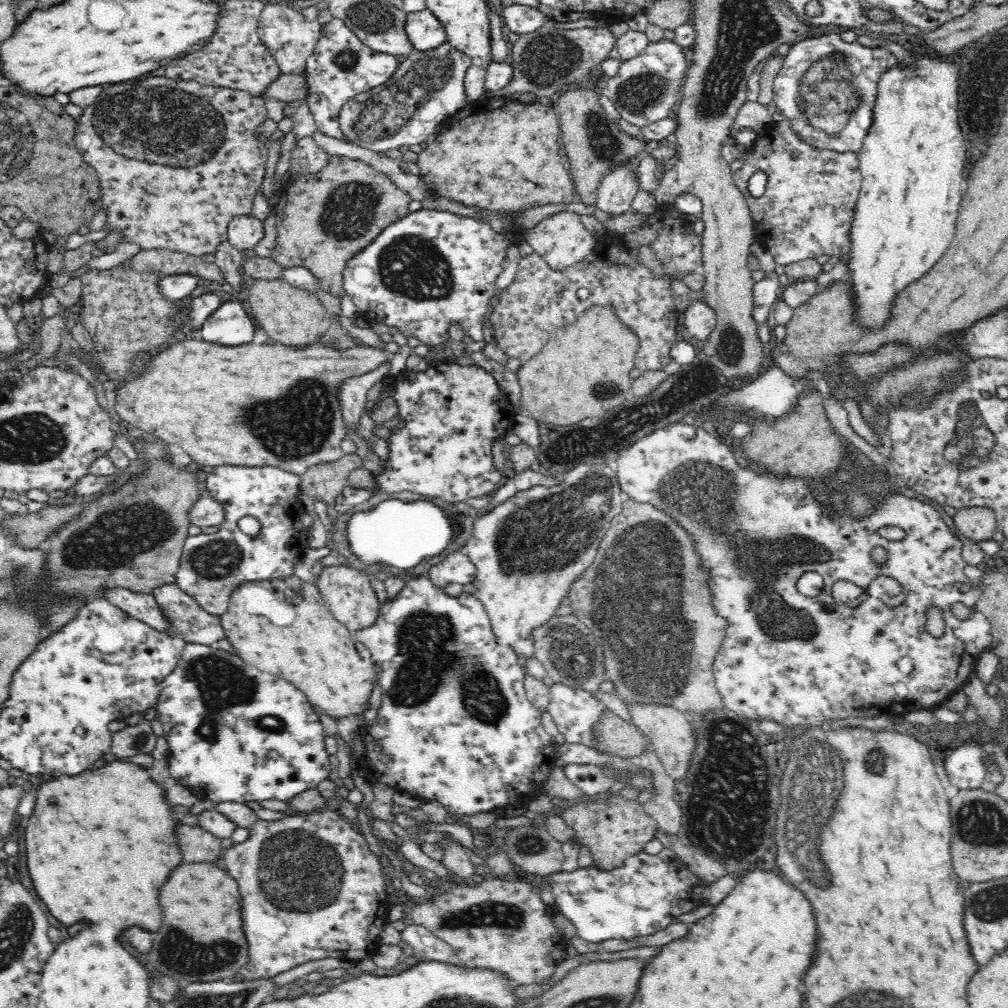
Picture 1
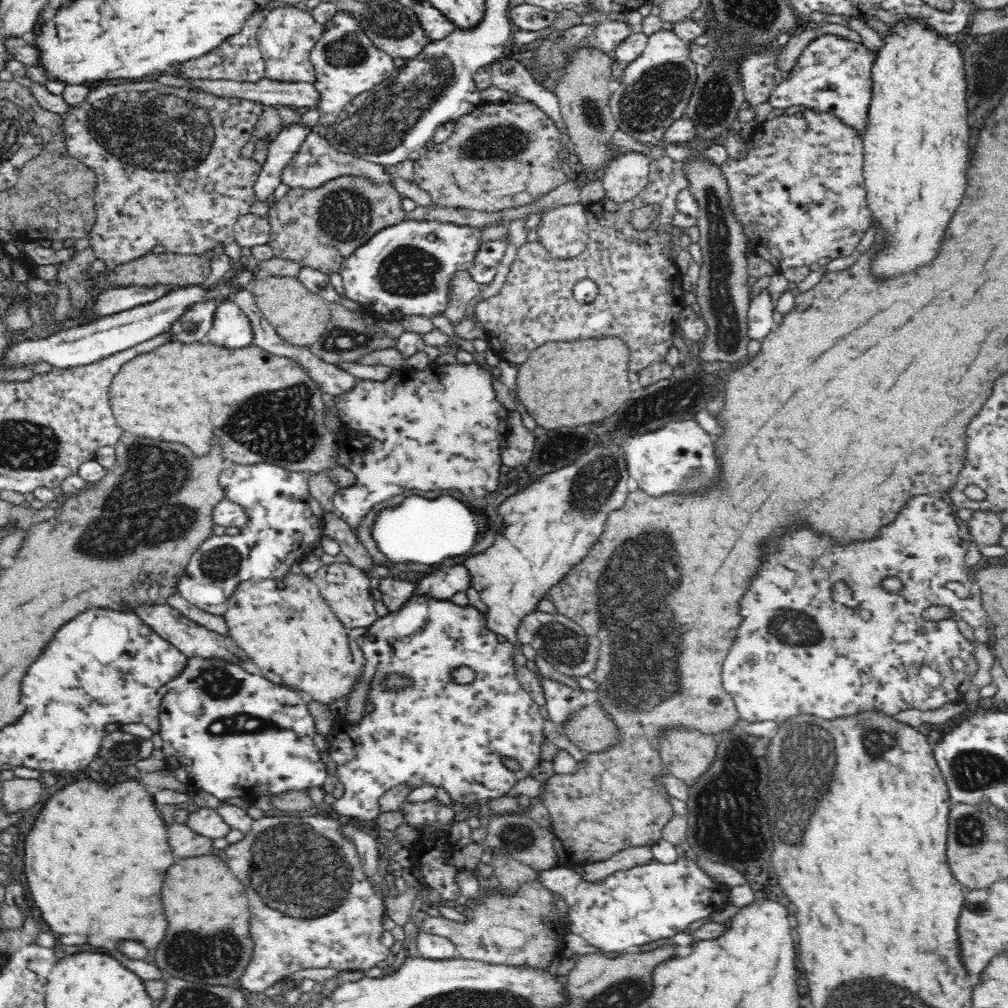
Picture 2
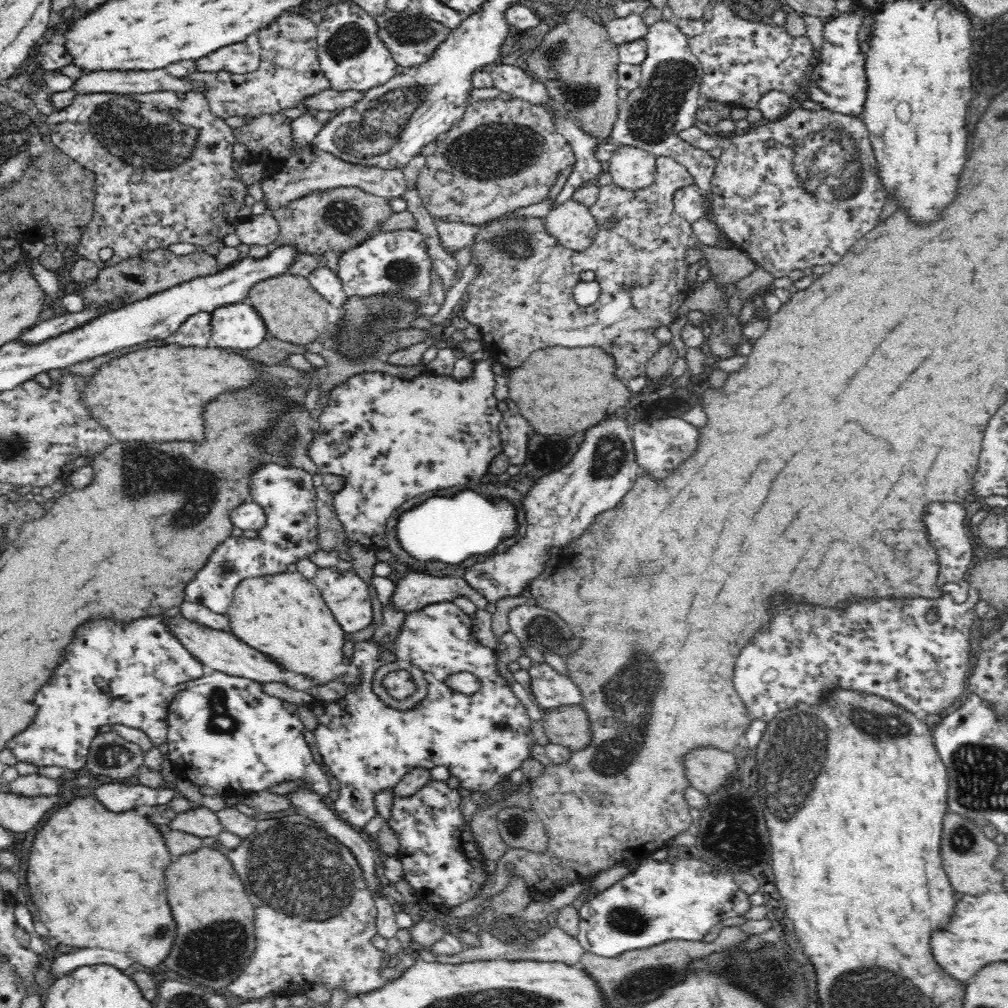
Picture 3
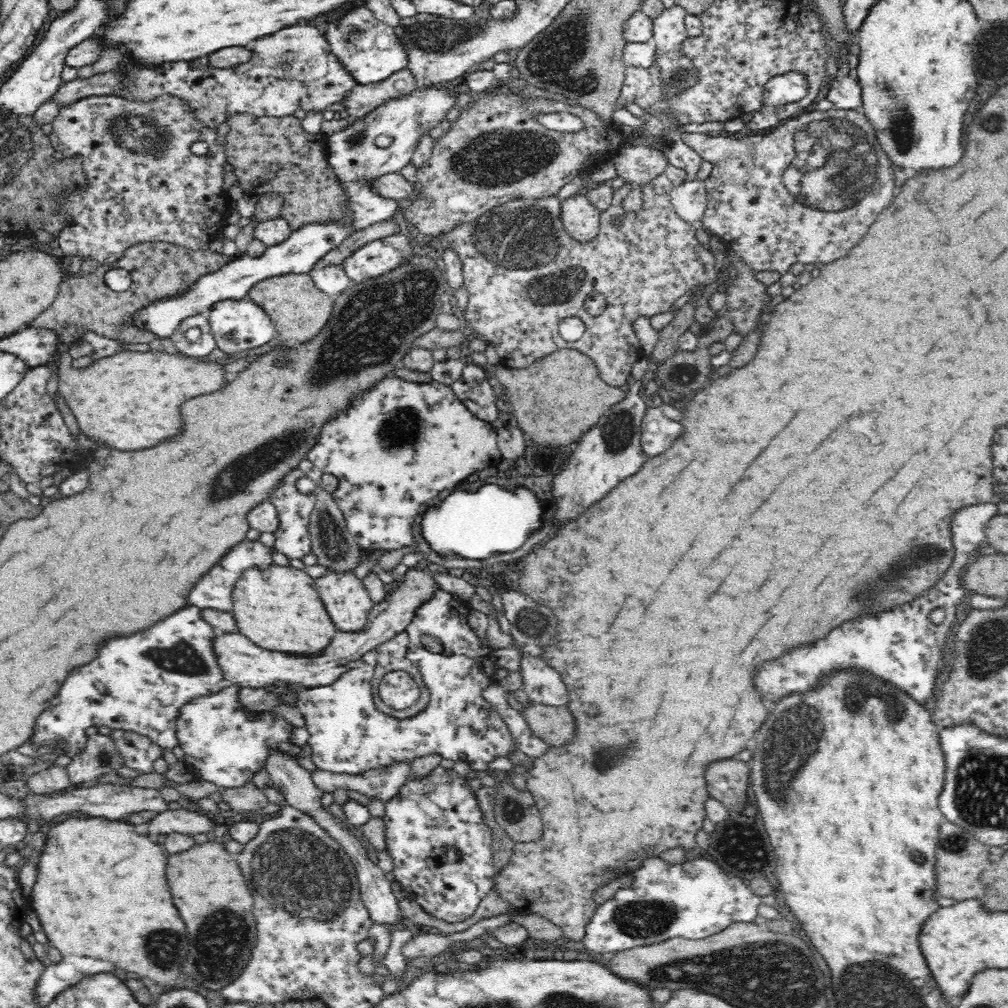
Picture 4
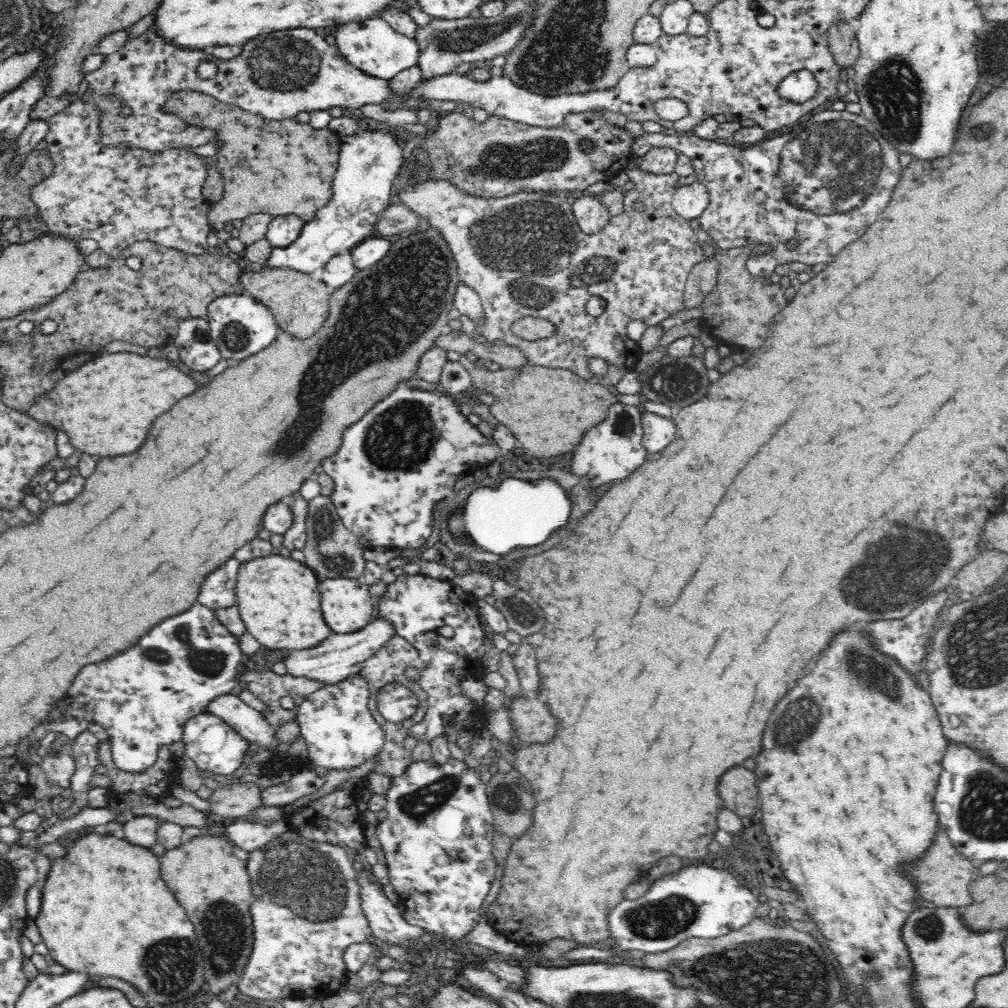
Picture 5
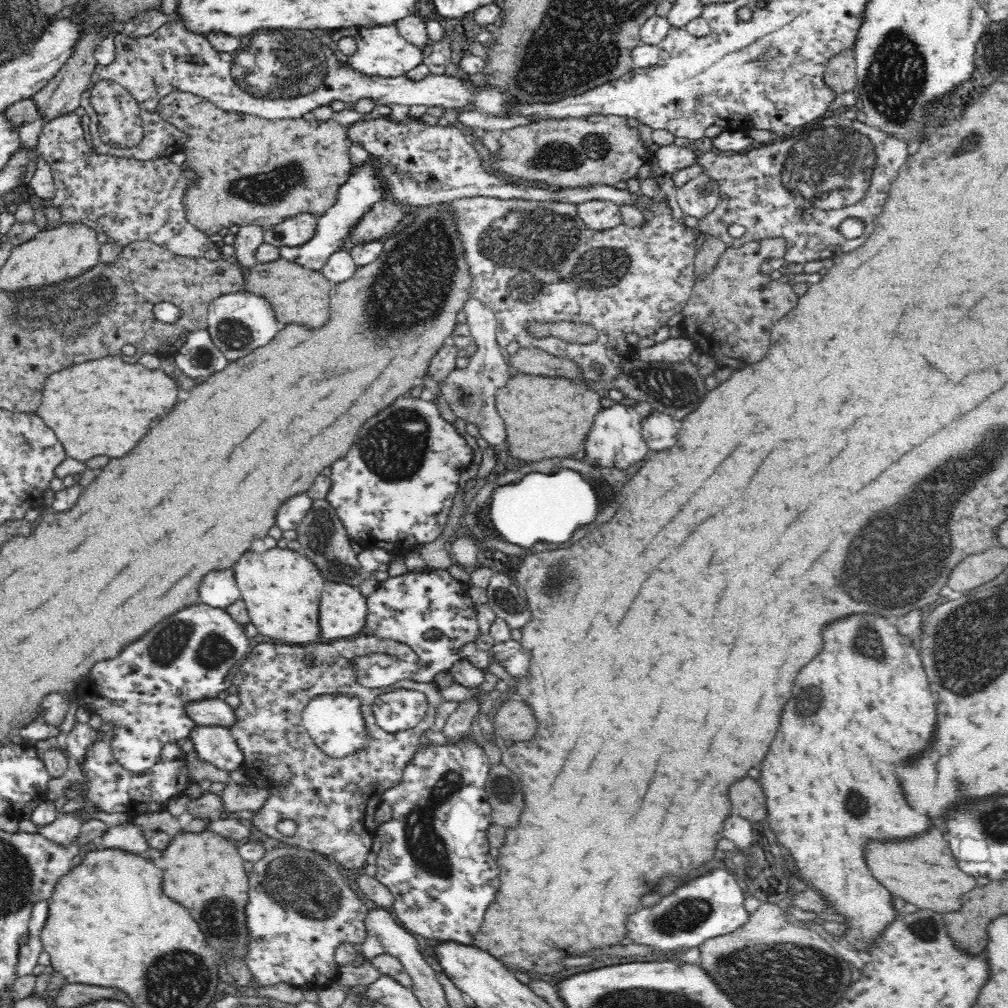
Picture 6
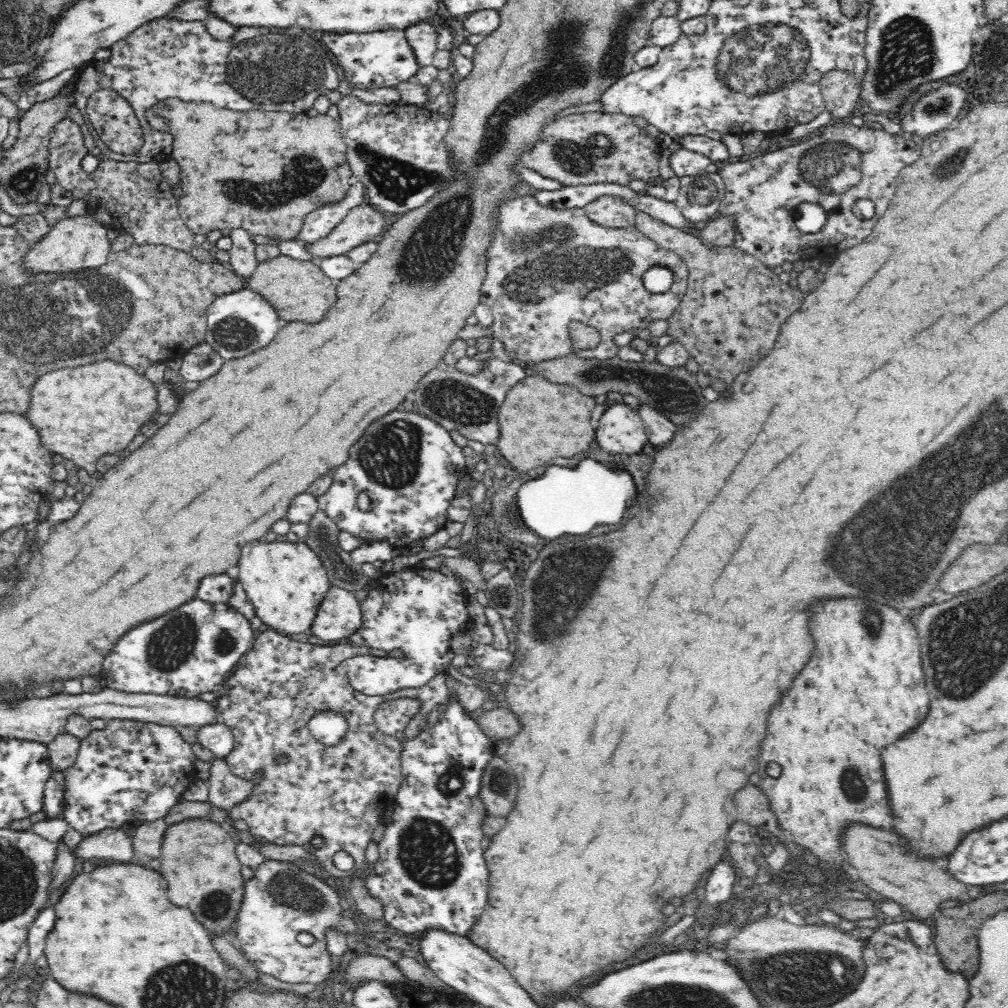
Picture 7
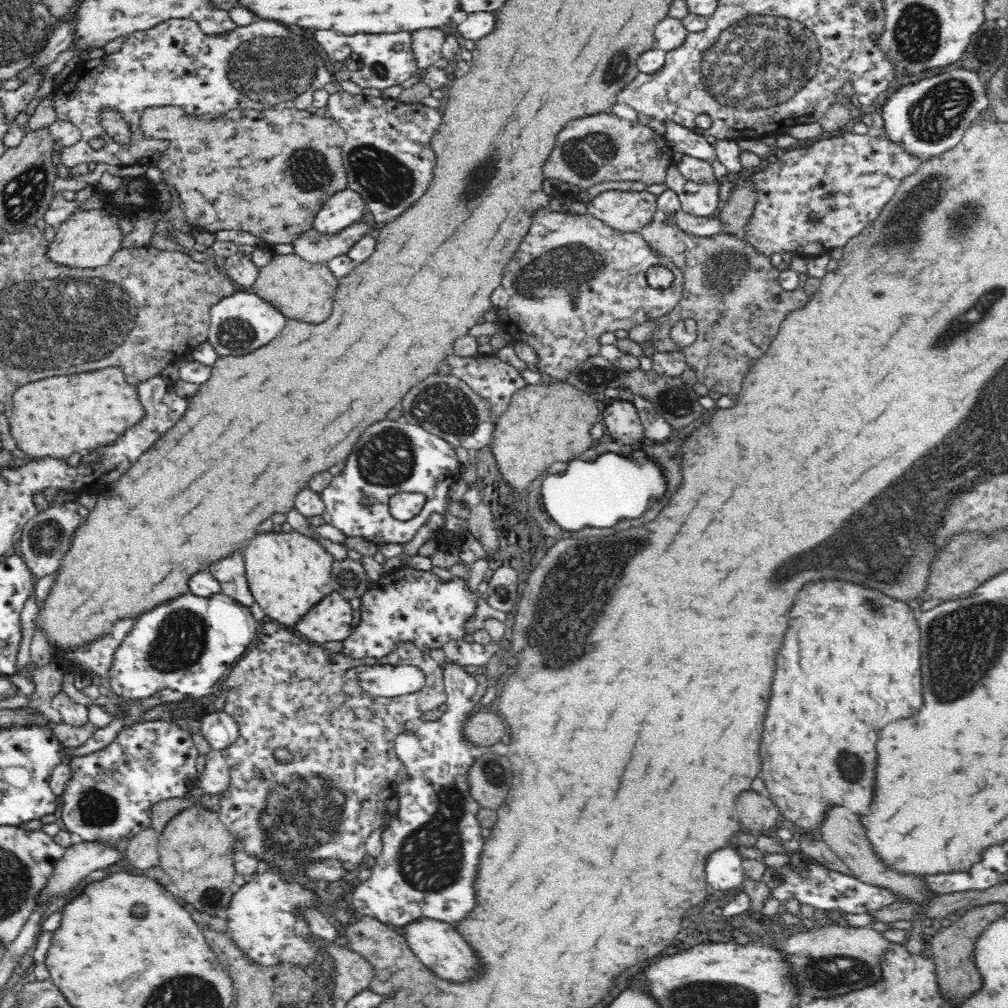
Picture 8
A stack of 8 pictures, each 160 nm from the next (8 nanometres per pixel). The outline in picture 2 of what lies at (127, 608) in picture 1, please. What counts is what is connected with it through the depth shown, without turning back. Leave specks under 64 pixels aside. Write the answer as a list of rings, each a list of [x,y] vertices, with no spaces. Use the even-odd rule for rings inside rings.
[[[140,604],[140,606],[132,606],[132,612],[136,617],[144,622],[148,627],[152,628],[158,635],[164,637],[171,642],[176,648],[180,649],[187,658],[190,656],[202,656],[203,658],[225,658],[229,662],[239,664],[244,658],[244,652],[240,650],[231,638],[218,637],[216,633],[208,631],[208,629],[200,627],[196,623],[182,616],[172,606],[166,604]]]

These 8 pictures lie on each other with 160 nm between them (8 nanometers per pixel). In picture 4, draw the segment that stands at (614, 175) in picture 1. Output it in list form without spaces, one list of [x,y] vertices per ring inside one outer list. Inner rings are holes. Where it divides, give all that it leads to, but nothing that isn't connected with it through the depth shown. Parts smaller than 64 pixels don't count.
[[[623,144],[610,161],[615,174],[632,188],[622,205],[628,212],[642,208],[642,188],[660,176],[669,163],[658,150],[643,145]]]

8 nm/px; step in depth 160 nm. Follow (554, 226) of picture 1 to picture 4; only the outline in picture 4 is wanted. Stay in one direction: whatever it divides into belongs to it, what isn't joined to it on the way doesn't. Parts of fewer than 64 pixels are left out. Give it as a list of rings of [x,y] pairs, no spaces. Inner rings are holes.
[[[584,194],[574,195],[561,201],[559,222],[572,241],[584,245],[600,232],[601,213]]]

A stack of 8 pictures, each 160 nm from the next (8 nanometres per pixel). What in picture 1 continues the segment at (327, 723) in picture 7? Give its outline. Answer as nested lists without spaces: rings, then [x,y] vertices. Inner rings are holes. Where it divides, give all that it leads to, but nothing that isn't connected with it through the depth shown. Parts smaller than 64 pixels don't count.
[[[424,576],[412,578],[406,582],[404,590],[382,604],[380,616],[376,623],[364,631],[359,631],[352,636],[356,641],[364,642],[366,648],[394,648],[394,656],[390,660],[380,662],[380,688],[382,691],[381,706],[377,712],[376,720],[366,725],[361,731],[364,739],[365,759],[358,759],[360,772],[371,784],[380,781],[392,786],[398,791],[410,792],[425,802],[436,802],[440,804],[445,812],[455,816],[472,816],[480,812],[493,812],[496,808],[508,808],[512,804],[525,804],[544,795],[544,782],[548,780],[550,772],[555,767],[555,745],[551,741],[548,732],[542,726],[540,711],[526,699],[523,687],[524,672],[518,665],[517,656],[514,651],[506,646],[500,646],[491,630],[491,621],[485,607],[475,598],[474,594],[462,592],[458,596],[449,596],[440,585],[434,584]]]

